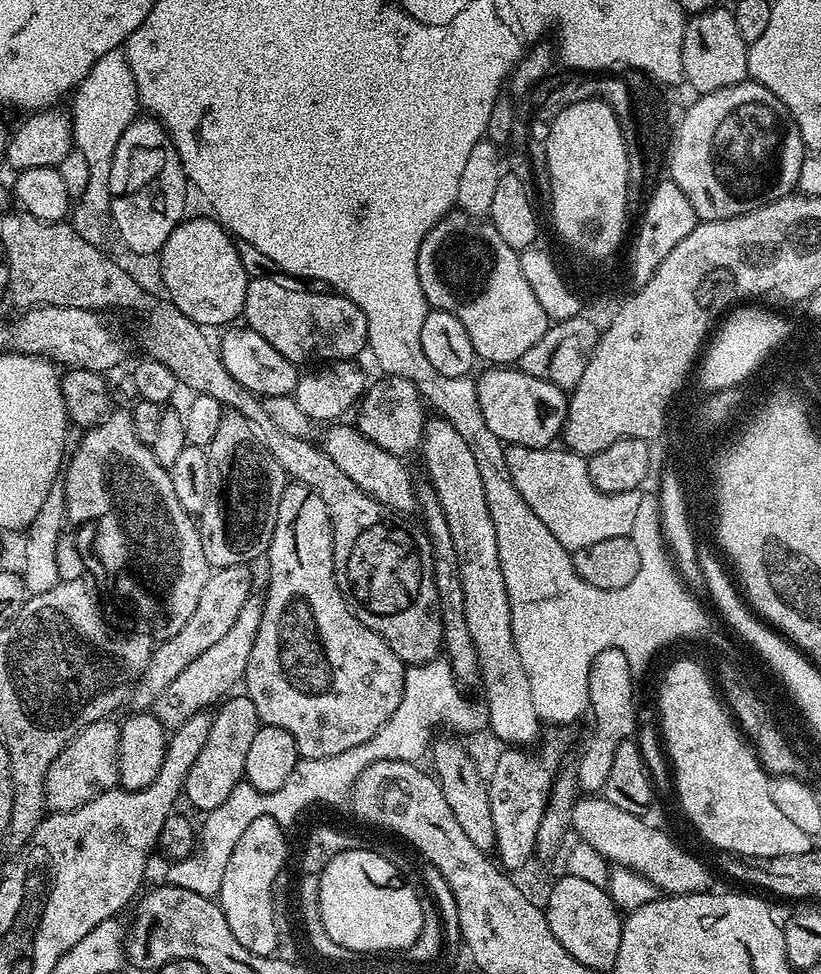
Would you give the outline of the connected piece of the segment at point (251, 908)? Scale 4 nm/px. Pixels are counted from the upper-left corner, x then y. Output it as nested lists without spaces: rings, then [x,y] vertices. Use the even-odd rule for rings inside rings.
[[[273,816],[254,818],[250,826],[238,838],[238,846],[234,846],[234,854],[230,854],[230,862],[226,862],[226,874],[222,874],[222,886],[218,903],[222,914],[226,914],[226,922],[230,922],[230,930],[246,950],[259,956],[271,956],[277,950],[276,943],[280,940],[280,928],[276,925],[276,900],[272,897],[272,887],[284,868],[284,859],[288,856],[288,840],[284,837],[285,829]]]

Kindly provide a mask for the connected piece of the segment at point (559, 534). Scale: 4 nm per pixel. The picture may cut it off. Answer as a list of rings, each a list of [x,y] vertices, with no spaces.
[[[509,444],[504,453],[510,478],[514,486],[518,486],[518,494],[526,498],[526,506],[542,518],[546,530],[550,530],[569,553],[581,552],[586,546],[594,546],[594,542],[606,542],[606,538],[622,538],[635,533],[641,493],[623,492],[611,496],[598,490],[590,478],[585,457],[560,446],[527,448]]]

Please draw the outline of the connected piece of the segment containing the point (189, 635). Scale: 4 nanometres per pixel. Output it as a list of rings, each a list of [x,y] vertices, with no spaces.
[[[235,564],[229,568],[215,569],[206,578],[206,586],[202,586],[202,594],[198,594],[198,606],[194,606],[190,618],[186,618],[186,626],[178,630],[178,634],[161,639],[161,644],[157,643],[152,651],[152,657],[148,663],[148,669],[144,671],[143,676],[136,681],[127,701],[127,707],[132,712],[146,712],[155,705],[156,699],[198,658],[198,654],[206,654],[214,642],[219,642],[234,626],[238,618],[238,610],[249,598],[253,591],[252,584],[248,581],[249,569],[242,564]]]

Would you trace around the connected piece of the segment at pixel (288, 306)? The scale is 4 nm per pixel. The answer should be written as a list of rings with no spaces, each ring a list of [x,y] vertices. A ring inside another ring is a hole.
[[[260,276],[249,279],[246,286],[246,302],[244,303],[244,311],[242,313],[242,320],[247,327],[253,328],[258,334],[262,334],[262,338],[266,338],[266,342],[270,342],[270,346],[274,346],[274,350],[278,350],[278,354],[282,354],[282,358],[292,361],[293,364],[303,365],[303,360],[322,360],[320,362],[331,361],[351,361],[356,358],[361,351],[365,351],[368,343],[368,327],[366,326],[366,314],[362,314],[362,310],[358,310],[358,306],[354,306],[354,302],[350,302],[347,296],[333,294],[328,290],[320,290],[324,292],[303,292],[300,288],[287,288],[284,284],[279,284],[276,280],[271,280],[268,276]]]

